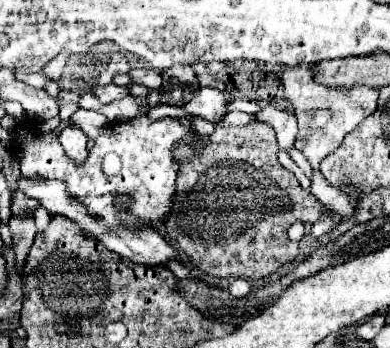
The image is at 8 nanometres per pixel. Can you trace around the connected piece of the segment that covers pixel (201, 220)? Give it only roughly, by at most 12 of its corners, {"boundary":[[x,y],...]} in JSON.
{"boundary":[[255,121],[173,147],[169,239],[199,273],[263,279],[291,223],[335,215]]}

